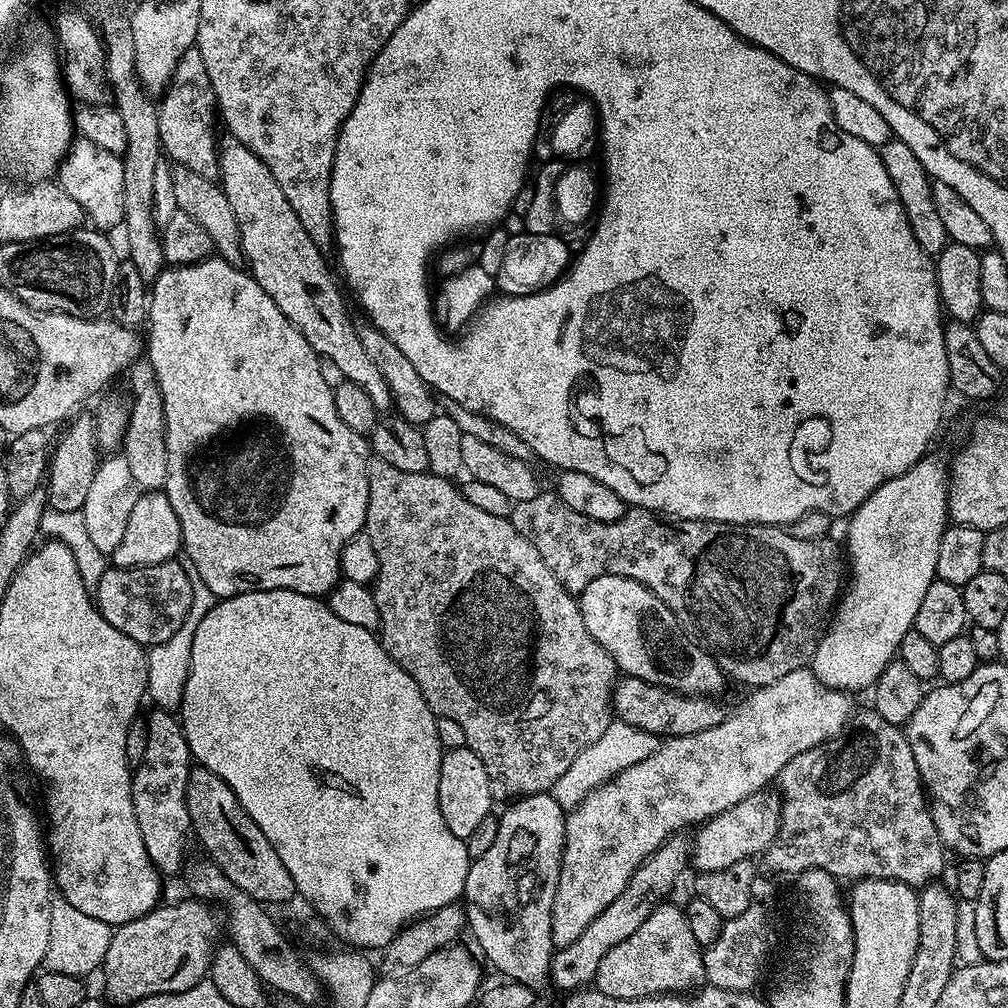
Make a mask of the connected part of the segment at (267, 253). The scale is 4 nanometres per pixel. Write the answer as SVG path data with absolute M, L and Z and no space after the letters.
M231 147L220 148L218 183L224 189L226 198L230 198L234 218L238 218L240 245L244 251L247 271L252 273L258 286L262 286L262 290L266 290L266 294L274 298L278 310L282 310L282 314L290 318L292 325L303 334L306 342L310 342L317 356L332 359L342 370L345 380L354 382L354 386L362 386L362 390L366 390L367 396L372 399L377 410L384 410L384 407L392 404L392 391L386 386L386 378L382 378L382 370L374 366L370 354L366 354L366 350L362 350L362 342L358 342L353 317L348 317L348 312L344 309L345 293L338 280L336 285L336 280L332 277L327 262L324 261L325 253L313 242L310 234L306 234L302 222L298 222L298 214L294 214L294 206L286 202L286 194L282 194L282 186L274 182L274 174L270 174L270 166L266 166L266 162L262 162L262 158L258 158L258 154L254 154L248 148Z

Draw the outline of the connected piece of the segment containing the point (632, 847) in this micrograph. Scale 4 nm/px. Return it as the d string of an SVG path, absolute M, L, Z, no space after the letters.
M811 667L790 670L790 674L778 678L778 682L770 682L761 688L752 688L749 693L749 696L744 700L744 705L733 716L732 713L725 715L724 720L718 722L718 726L710 726L710 730L702 730L698 734L686 734L685 736L674 736L665 739L657 747L656 752L650 754L650 758L642 758L642 762L632 764L626 770L622 770L613 780L607 780L601 788L595 788L577 808L571 809L567 813L564 822L562 866L560 867L560 877L558 878L556 897L552 907L552 943L557 949L570 946L570 942L578 939L582 932L610 906L610 902L614 902L614 898L618 898L618 894L622 894L622 890L626 890L630 878L638 870L641 862L646 860L650 854L657 852L668 841L670 836L683 833L688 830L684 828L690 827L691 824L696 826L712 816L722 814L722 810L730 810L730 806L738 806L738 802L742 802L742 798L750 798L750 794L765 791L771 785L768 783L771 780L773 783L779 777L782 766L786 766L786 762L790 762L790 758L798 758L798 754L802 754L826 740L832 740L835 736L839 736L854 715L854 707L852 708L853 697L849 693L839 692L837 688L826 686L813 674Z

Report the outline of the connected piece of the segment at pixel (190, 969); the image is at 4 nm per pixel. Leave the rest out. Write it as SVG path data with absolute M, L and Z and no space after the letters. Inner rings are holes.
M187 899L180 900L177 904L161 903L153 912L147 912L142 918L134 918L134 922L115 925L102 965L103 995L113 1005L131 1006L142 998L190 990L190 986L201 983L209 975L212 954L218 944L216 935L222 932L222 924L221 921L220 924L216 921L215 914L211 912L213 909L205 901Z

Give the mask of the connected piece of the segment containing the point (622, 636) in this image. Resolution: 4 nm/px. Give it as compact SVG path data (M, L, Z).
M609 574L594 578L586 590L579 593L580 613L586 622L586 630L614 658L617 669L623 675L642 678L651 684L681 692L687 696L719 697L726 677L716 659L705 652L695 640L689 638L674 618L672 611L649 588L642 586L631 575Z

